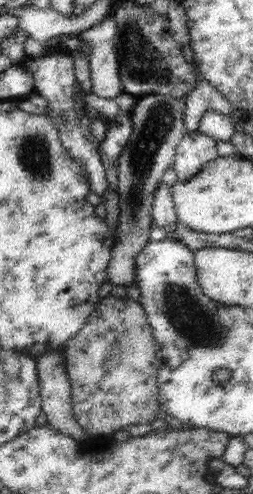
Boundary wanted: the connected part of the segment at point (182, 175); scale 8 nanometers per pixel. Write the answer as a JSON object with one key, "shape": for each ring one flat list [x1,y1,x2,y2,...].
{"shape":[[199,131,187,132,179,142,173,162,177,181,194,177,210,161,219,157,218,141]]}

